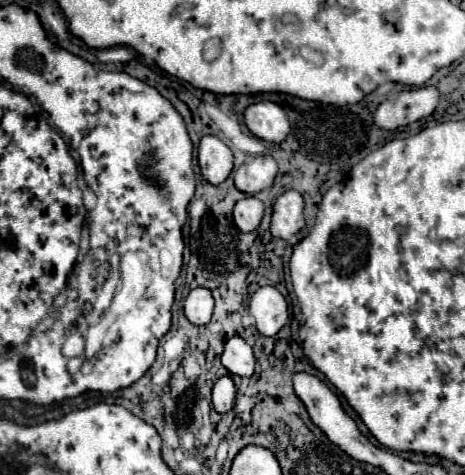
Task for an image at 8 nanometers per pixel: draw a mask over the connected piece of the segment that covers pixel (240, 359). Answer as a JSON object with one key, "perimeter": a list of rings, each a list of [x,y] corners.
{"perimeter":[[[233,336],[227,340],[225,352],[221,354],[221,362],[229,370],[229,374],[253,376],[255,370],[253,348],[241,336]]]}

